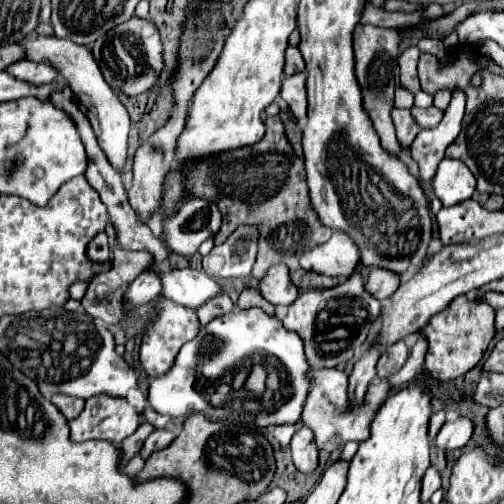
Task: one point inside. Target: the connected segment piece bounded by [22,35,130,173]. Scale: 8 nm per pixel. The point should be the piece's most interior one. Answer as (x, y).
(107, 115)

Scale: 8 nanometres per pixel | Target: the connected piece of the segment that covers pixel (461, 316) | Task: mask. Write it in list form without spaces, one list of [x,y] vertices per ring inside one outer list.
[[[462,295],[456,297],[442,313],[434,315],[422,333],[428,339],[428,353],[424,361],[426,373],[430,373],[436,381],[450,381],[468,373],[480,363],[488,343],[494,337],[494,309]]]

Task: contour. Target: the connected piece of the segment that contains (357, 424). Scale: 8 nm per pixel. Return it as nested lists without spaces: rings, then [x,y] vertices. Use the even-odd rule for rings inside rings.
[[[310,369],[310,393],[306,395],[304,411],[302,411],[302,425],[310,427],[316,437],[318,449],[324,449],[328,453],[340,449],[348,441],[364,441],[368,437],[368,427],[378,411],[378,407],[384,403],[384,399],[390,393],[388,379],[374,379],[368,387],[366,403],[362,407],[348,409],[348,399],[346,399],[346,387],[348,387],[348,377],[338,371],[338,369]]]

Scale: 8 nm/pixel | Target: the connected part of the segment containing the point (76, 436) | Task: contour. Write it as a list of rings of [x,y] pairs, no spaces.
[[[98,397],[86,399],[82,413],[70,421],[70,437],[74,441],[106,439],[120,445],[140,425],[136,409],[124,397]]]

